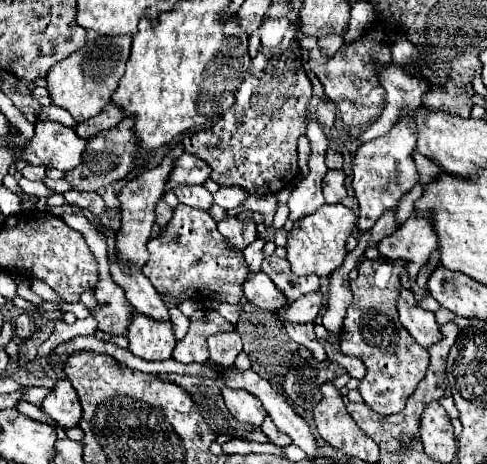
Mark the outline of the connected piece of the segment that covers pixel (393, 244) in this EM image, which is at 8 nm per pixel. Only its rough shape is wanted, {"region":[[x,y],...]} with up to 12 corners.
{"region":[[409,217],[377,249],[405,261],[417,303],[429,295],[415,283],[419,269],[437,249],[427,217]]}

